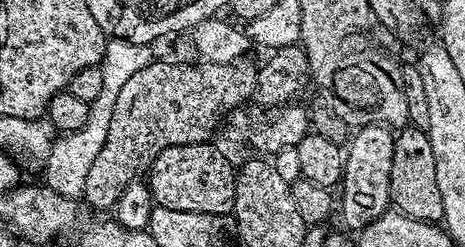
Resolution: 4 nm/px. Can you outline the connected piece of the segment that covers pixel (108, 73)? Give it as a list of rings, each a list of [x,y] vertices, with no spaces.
[[[112,38],[105,43],[103,60],[99,65],[102,72],[102,89],[96,100],[89,103],[91,110],[86,124],[78,132],[59,135],[53,141],[51,152],[45,159],[46,170],[43,181],[52,191],[74,199],[79,199],[83,195],[86,177],[98,154],[102,152],[104,144],[106,144],[115,101],[118,100],[123,85],[130,80],[130,77],[134,76],[135,72],[140,72],[142,68],[154,60],[152,50],[151,45],[135,45],[133,42],[120,39]]]

